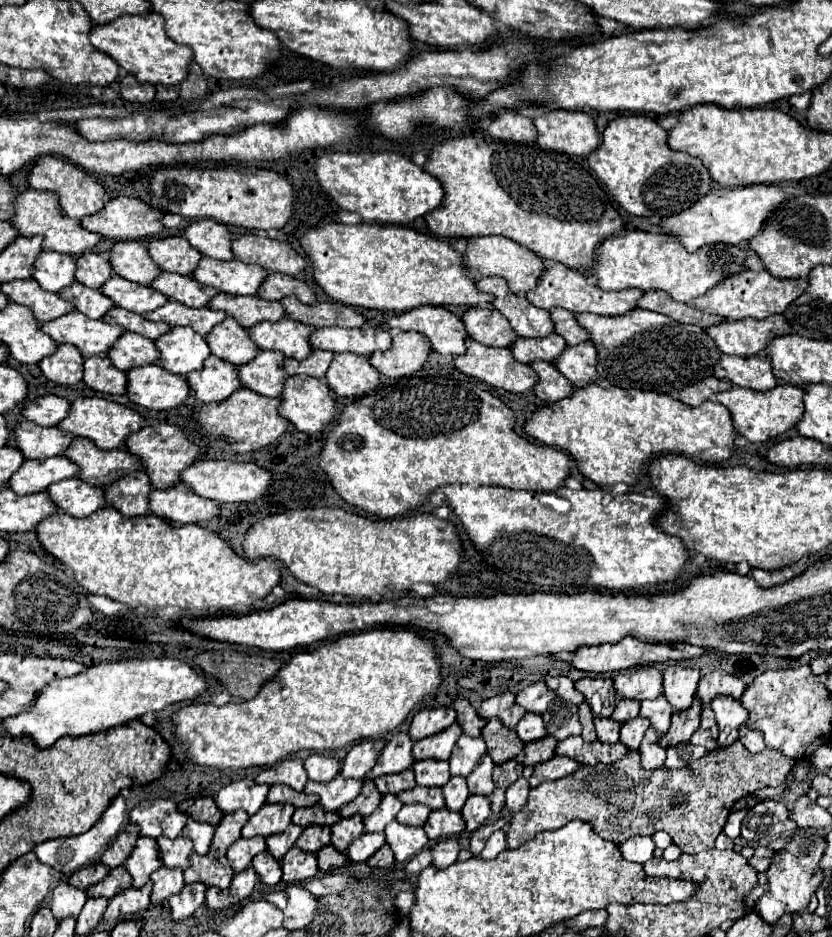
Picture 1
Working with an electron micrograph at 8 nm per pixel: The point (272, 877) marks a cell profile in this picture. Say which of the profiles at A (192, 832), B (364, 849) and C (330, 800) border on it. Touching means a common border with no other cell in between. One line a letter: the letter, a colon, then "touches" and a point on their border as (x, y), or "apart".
A: apart
B: apart
C: apart

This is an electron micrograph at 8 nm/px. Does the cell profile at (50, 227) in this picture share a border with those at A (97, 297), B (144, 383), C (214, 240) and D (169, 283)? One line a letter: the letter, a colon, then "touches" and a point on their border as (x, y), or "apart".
A: apart
B: apart
C: apart
D: apart

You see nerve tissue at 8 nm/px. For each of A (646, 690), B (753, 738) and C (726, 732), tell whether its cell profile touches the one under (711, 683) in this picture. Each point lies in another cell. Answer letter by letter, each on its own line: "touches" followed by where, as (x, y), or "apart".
A: apart
B: apart
C: touches (724, 695)

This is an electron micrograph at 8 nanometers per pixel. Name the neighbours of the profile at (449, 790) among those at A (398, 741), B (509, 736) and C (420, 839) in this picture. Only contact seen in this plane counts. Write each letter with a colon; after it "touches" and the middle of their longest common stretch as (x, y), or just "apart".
A: apart
B: apart
C: apart

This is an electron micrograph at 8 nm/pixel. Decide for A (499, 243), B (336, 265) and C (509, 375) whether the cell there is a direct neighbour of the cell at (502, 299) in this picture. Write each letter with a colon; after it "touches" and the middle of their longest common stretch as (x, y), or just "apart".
A: touches (506, 281)
B: touches (484, 292)
C: apart

